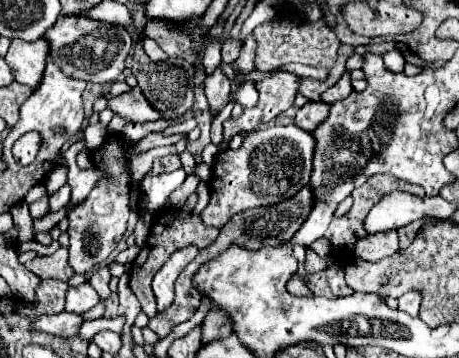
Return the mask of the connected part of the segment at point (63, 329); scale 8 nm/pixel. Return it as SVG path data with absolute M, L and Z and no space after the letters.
M61 312L61 314L53 314L53 316L41 316L39 320L33 322L33 326L41 332L49 332L49 334L57 334L57 336L73 336L79 332L83 318L79 314L69 314L69 312Z

